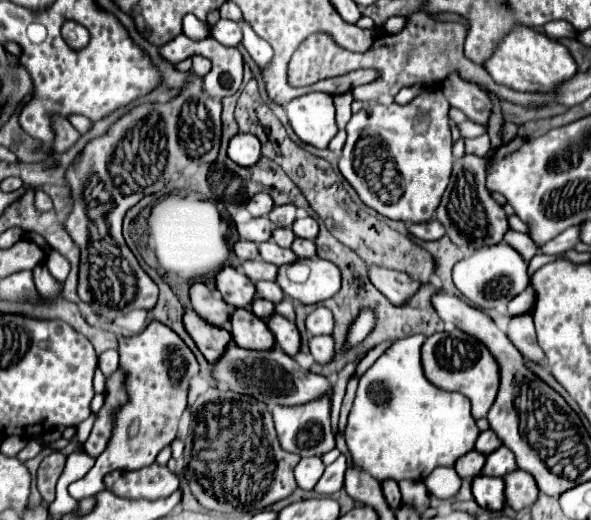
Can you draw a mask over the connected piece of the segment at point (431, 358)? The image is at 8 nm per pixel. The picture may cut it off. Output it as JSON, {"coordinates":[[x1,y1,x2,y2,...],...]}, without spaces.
{"coordinates":[[460,330,454,332,440,332,426,338,422,346,422,366,426,378,442,388,452,392,462,392,472,402,472,416,476,420,484,418,490,410,490,406,496,400,498,386,500,386,500,366,496,364,496,358,480,340,474,336,468,336]]}

